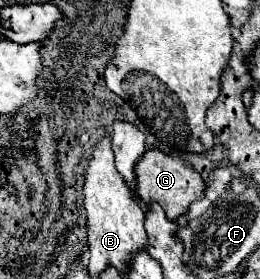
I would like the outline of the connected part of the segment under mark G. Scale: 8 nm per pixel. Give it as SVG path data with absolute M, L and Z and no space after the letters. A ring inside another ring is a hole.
M147 150L135 164L135 190L137 196L147 204L147 202L159 202L161 208L165 210L167 216L171 216L171 220L175 220L177 216L185 214L189 204L197 198L203 198L203 190L205 190L205 182L199 176L197 170L193 170L191 164L167 156L159 150Z

